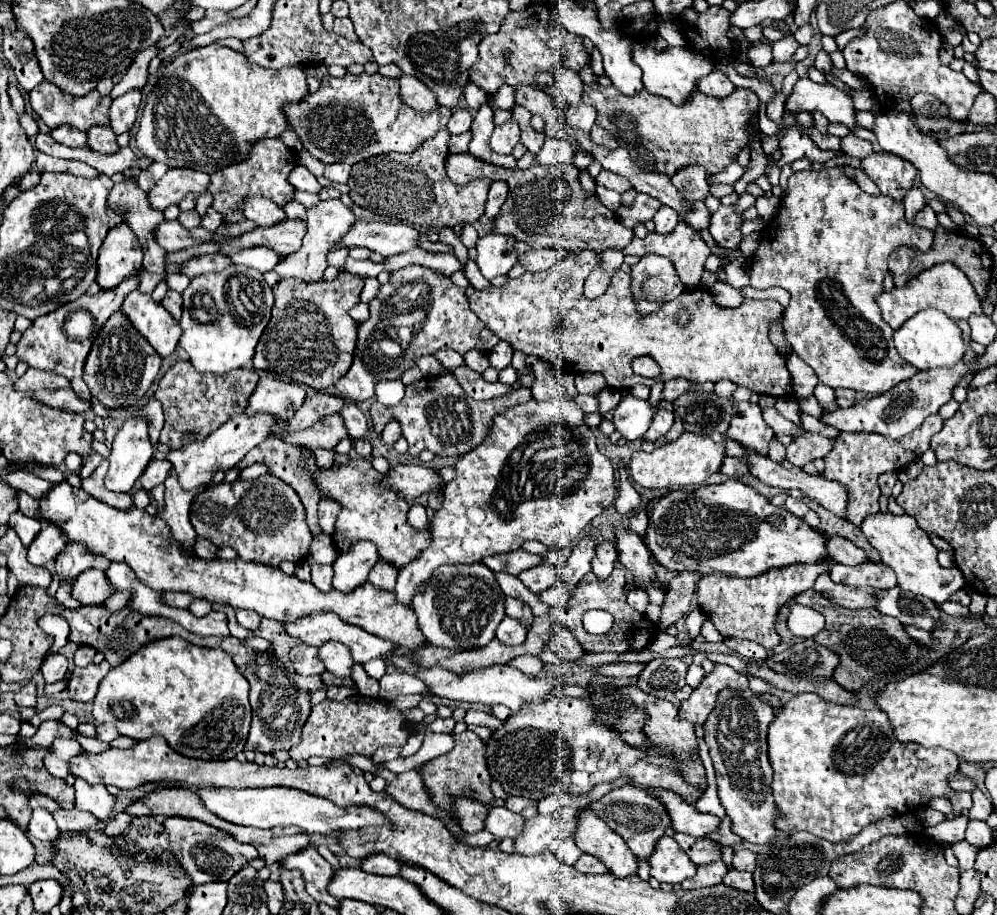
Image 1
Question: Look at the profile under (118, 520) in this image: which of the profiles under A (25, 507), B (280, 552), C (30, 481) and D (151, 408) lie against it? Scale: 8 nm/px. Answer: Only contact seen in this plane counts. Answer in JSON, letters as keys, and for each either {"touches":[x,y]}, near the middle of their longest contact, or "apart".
{"A":{"touches":[37,509]},"B":{"touches":[258,563]},"C":{"touches":[46,493]},"D":"apart"}

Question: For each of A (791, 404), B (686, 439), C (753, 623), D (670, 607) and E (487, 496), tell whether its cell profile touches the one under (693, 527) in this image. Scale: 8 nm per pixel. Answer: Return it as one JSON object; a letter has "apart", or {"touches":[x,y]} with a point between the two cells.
{"A":"apart","B":{"touches":[684,487]},"C":{"touches":[766,571]},"D":{"touches":[691,571]},"E":"apart"}

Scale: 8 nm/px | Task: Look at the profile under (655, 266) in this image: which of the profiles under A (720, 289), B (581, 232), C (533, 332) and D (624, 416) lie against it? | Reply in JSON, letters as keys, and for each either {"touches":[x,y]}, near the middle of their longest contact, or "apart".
{"A":"apart","B":"apart","C":{"touches":[660,305]},"D":"apart"}

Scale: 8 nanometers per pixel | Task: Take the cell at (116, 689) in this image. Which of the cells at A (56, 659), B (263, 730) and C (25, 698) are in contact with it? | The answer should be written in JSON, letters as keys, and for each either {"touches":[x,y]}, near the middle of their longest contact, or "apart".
{"A":"apart","B":{"touches":[250,706]},"C":"apart"}

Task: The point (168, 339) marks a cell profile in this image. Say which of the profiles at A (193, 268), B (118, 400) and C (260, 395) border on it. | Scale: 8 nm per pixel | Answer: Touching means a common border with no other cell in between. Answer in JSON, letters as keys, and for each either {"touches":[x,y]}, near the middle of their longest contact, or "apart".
{"A":"apart","B":{"touches":[140,333]},"C":"apart"}

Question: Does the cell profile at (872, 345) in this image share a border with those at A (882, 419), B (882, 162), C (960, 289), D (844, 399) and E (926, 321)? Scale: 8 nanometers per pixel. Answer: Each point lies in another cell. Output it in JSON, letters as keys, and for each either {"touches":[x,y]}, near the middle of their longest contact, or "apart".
{"A":{"touches":[896,385]},"B":{"touches":[890,197]},"C":{"touches":[881,313]},"D":{"touches":[846,388]},"E":{"touches":[899,354]}}

